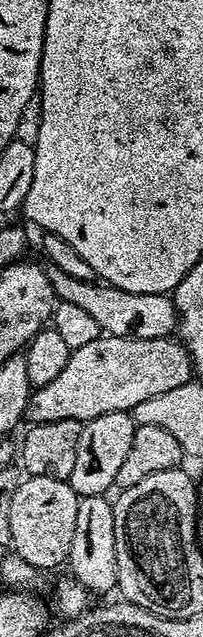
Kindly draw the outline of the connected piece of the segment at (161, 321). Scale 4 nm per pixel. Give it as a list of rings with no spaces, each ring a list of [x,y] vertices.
[[[49,266],[47,273],[57,300],[79,305],[90,317],[94,317],[94,321],[98,321],[103,334],[131,339],[166,339],[177,330],[176,306],[172,304],[171,294],[126,293],[103,281],[78,281],[78,277],[70,277],[70,273],[62,273],[62,269],[54,266]]]

